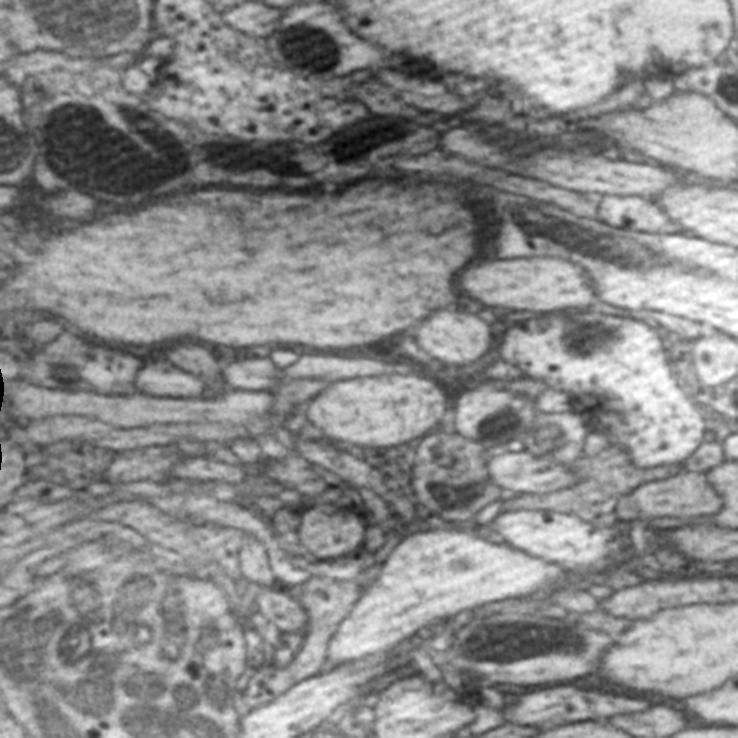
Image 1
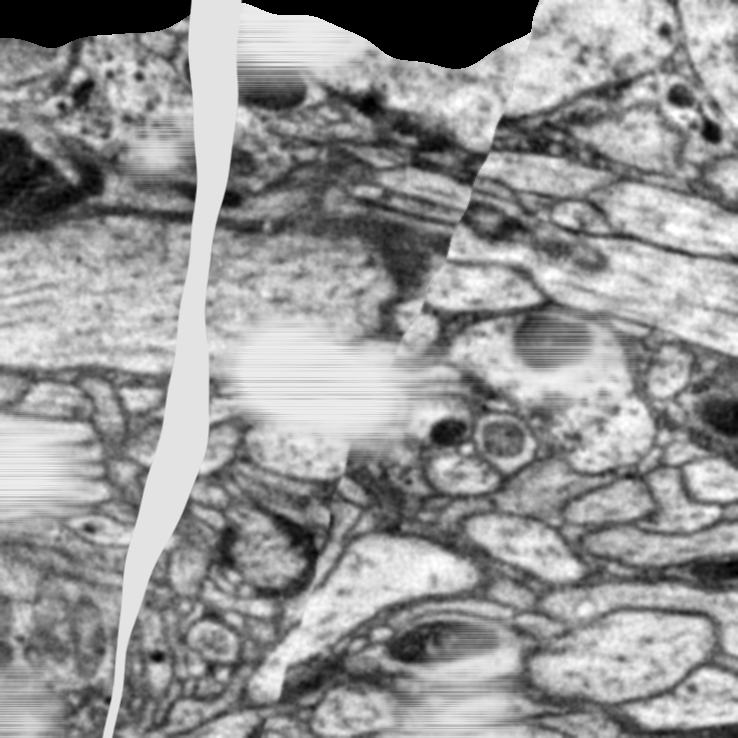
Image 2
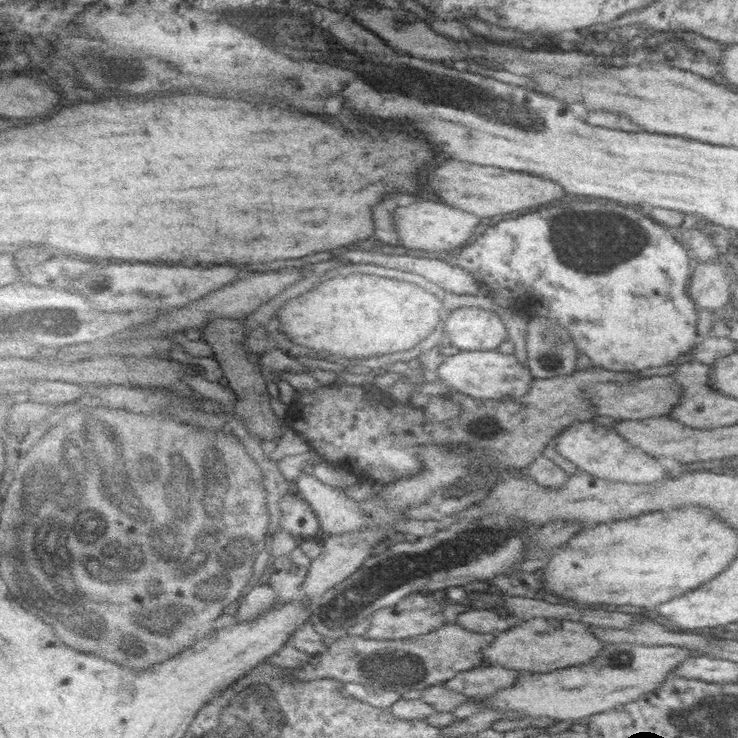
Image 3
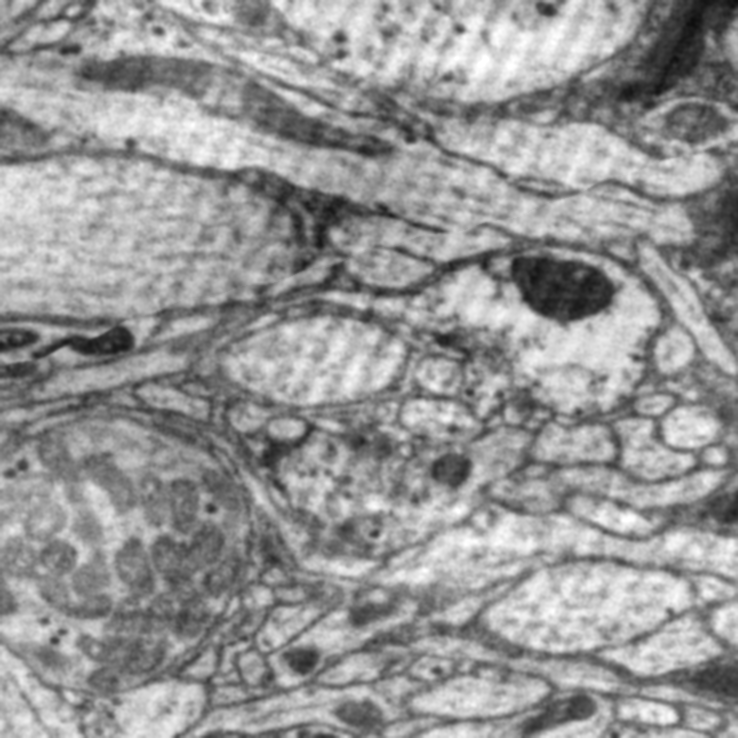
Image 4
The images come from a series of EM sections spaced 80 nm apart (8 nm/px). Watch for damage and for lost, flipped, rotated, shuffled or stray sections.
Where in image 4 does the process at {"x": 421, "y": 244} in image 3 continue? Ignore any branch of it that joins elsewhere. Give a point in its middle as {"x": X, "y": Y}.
{"x": 370, "y": 264}

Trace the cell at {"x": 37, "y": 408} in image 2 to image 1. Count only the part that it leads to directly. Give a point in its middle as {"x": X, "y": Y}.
{"x": 158, "y": 378}

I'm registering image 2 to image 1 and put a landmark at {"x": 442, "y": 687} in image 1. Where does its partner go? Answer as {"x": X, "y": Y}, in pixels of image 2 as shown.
{"x": 389, "y": 687}

